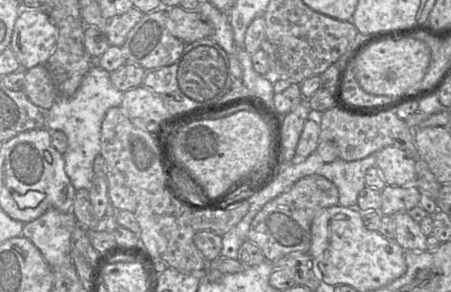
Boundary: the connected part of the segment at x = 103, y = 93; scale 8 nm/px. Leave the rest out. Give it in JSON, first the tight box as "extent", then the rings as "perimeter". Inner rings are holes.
{"extent":[44,63,123,190],"perimeter":[[[94,63],[72,97],[58,96],[52,107],[44,111],[45,127],[50,131],[60,130],[67,137],[67,150],[63,153],[65,172],[76,190],[91,188],[94,179],[94,159],[100,154],[103,119],[108,109],[121,105],[123,93],[111,83],[110,73]]]}

